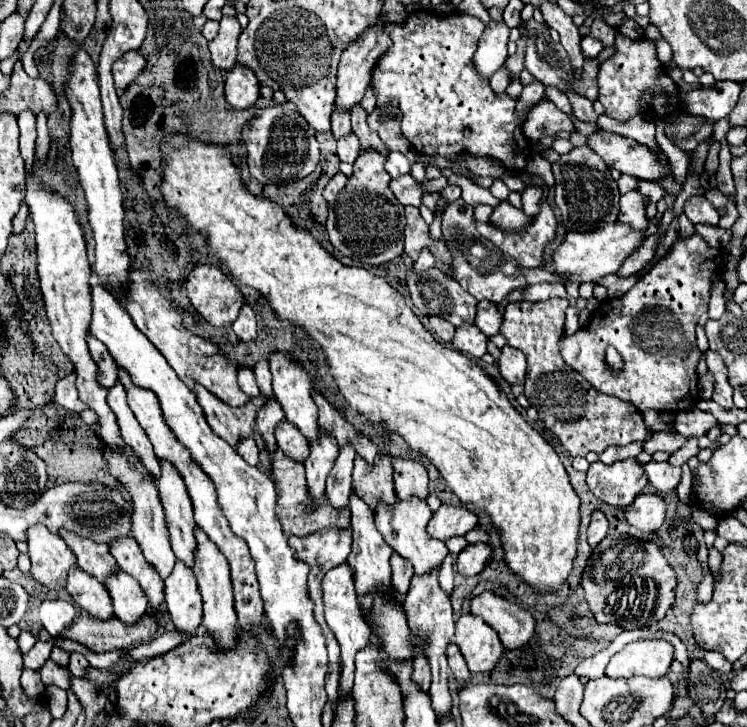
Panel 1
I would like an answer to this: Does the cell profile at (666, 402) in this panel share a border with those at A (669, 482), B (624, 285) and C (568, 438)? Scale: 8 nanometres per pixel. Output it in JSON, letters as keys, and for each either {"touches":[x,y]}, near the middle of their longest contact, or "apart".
{"A":"apart","B":{"touches":[626,291]},"C":{"touches":[591,383]}}

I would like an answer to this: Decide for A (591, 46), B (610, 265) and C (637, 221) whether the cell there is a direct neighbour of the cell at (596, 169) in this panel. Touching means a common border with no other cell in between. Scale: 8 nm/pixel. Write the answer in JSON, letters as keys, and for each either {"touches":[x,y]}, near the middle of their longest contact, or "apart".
{"A":"apart","B":{"touches":[593,229]},"C":{"touches":[619,207]}}

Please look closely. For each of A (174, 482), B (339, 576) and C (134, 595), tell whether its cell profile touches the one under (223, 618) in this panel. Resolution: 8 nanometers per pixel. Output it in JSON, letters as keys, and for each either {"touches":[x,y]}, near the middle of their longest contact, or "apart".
{"A":{"touches":[196,546]},"B":"apart","C":"apart"}

